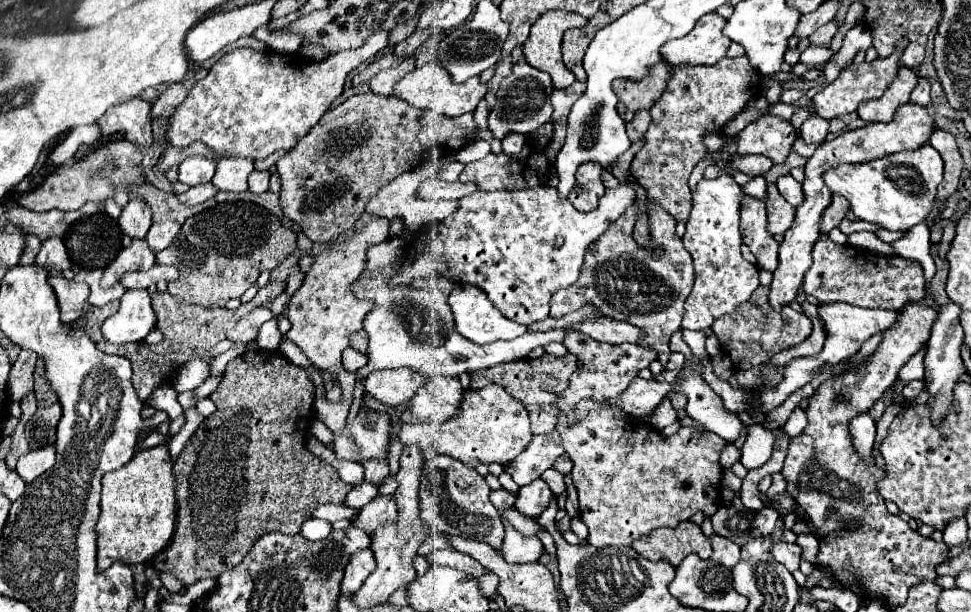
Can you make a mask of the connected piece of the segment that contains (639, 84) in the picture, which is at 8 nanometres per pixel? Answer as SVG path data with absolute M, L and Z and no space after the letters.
M655 63L647 77L641 81L633 79L615 79L613 91L619 99L617 103L617 113L625 119L631 121L633 115L641 109L651 109L653 103L659 99L661 91L667 87L667 79L671 75L671 69L667 63Z

